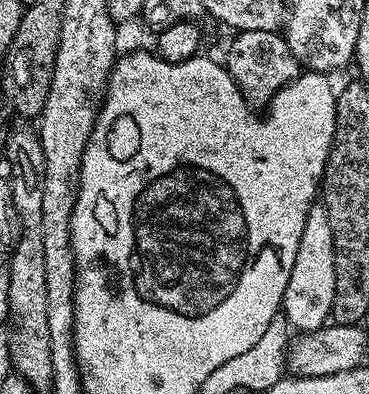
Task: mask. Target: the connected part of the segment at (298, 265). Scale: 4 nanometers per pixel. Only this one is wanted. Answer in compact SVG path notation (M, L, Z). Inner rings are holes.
M314 203L308 212L306 225L302 227L302 239L298 239L298 255L294 255L294 267L290 267L290 283L286 283L286 291L284 292L284 303L282 306L282 314L288 320L289 326L293 330L300 333L313 333L315 329L323 329L326 322L332 315L332 304L334 303L334 239L330 235L330 223L328 216L324 210L323 204Z

